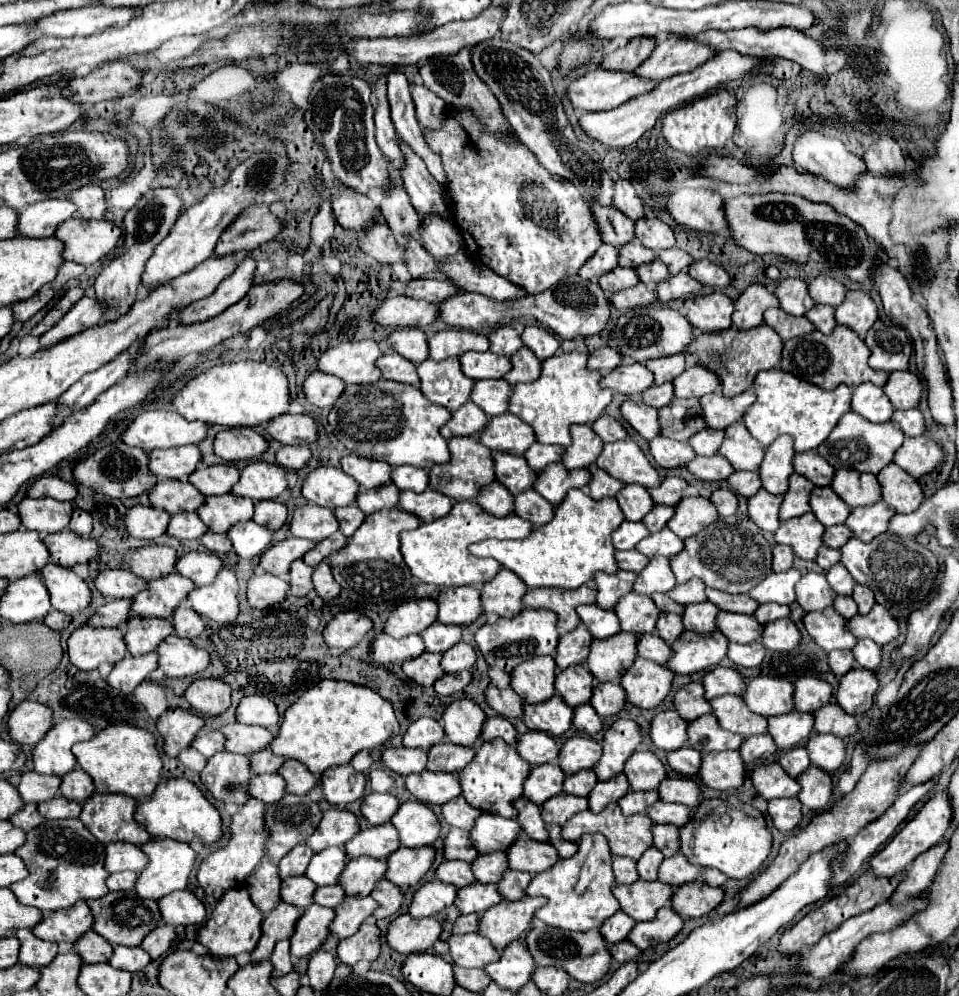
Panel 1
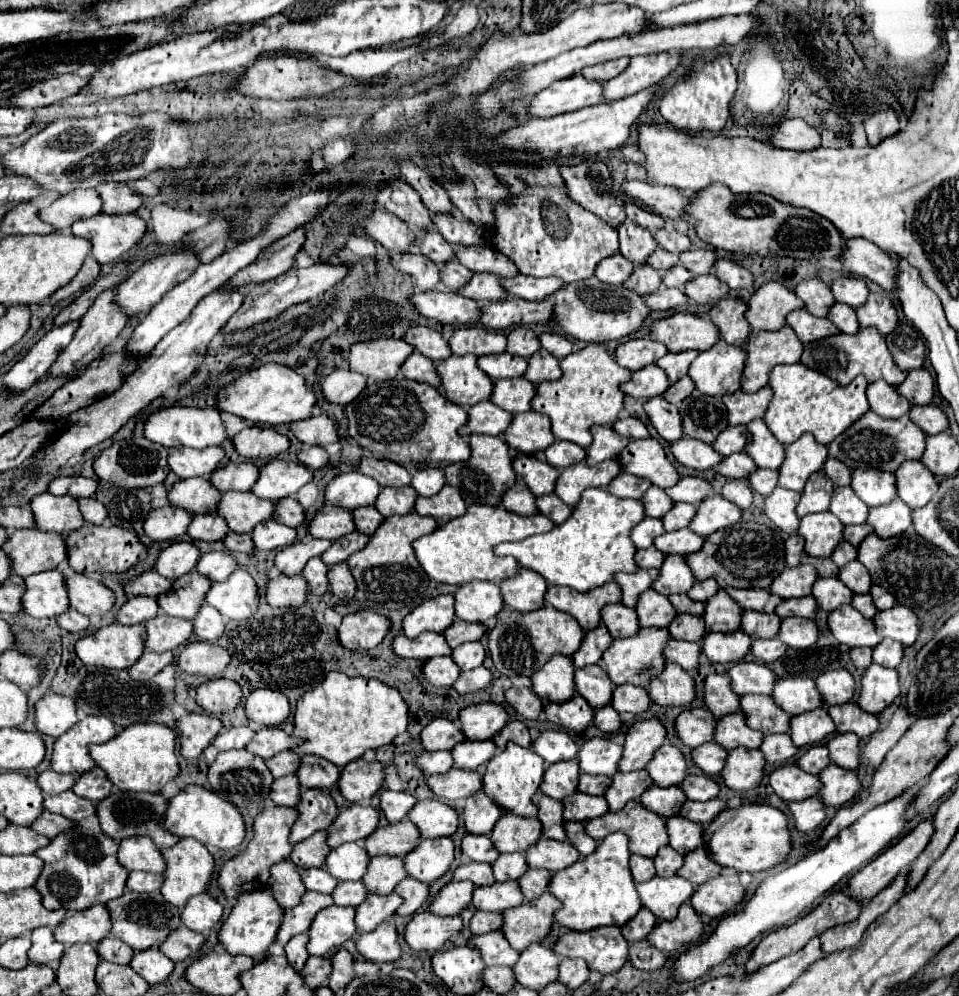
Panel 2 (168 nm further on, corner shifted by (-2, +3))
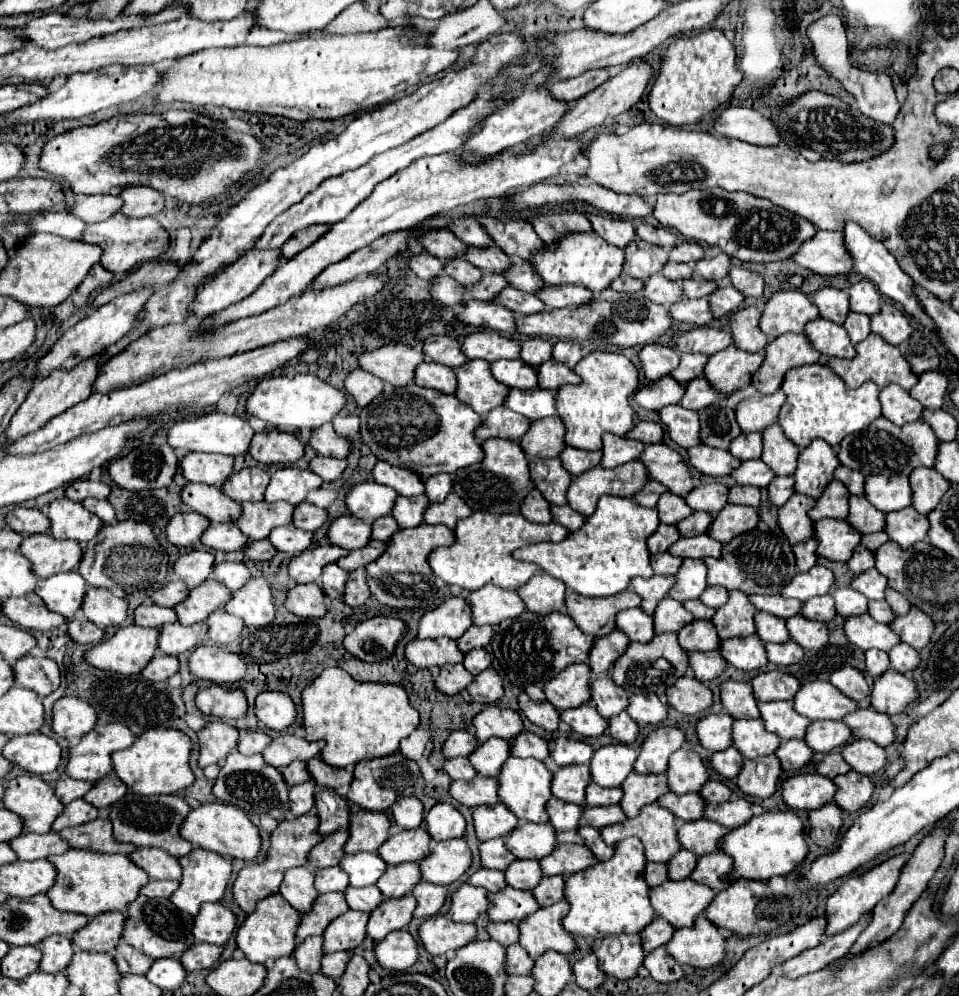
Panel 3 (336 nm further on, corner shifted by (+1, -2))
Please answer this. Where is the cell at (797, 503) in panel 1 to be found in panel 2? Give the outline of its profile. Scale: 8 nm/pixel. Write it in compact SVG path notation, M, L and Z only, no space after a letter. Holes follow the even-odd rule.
M820 470L820 486L818 486L818 472L812 474L796 506L796 514L802 518L812 512L826 512L832 492L834 492L834 482L822 470Z

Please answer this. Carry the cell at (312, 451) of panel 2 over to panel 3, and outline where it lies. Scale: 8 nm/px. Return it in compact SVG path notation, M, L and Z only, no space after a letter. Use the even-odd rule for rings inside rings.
M317 455L315 459L311 459L311 469L323 477L327 483L337 481L343 471L347 469L347 459L335 459L335 457L321 457Z

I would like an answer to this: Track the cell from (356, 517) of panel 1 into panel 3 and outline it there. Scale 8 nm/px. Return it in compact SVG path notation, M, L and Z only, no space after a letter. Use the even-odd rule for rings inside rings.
M387 515L387 517L381 517L373 523L373 533L371 535L377 541L389 541L395 531L399 531L399 525L395 523L395 519L391 515Z

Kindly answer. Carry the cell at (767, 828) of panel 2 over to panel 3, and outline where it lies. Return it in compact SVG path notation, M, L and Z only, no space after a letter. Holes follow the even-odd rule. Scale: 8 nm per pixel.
M769 811L759 817L753 817L747 825L741 825L733 829L723 839L723 851L733 857L735 875L745 879L757 879L767 881L775 875L789 875L809 853L809 847L805 843L805 823L803 819L793 811Z

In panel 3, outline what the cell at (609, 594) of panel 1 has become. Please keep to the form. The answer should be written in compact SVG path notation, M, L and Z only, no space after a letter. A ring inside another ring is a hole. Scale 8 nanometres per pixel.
M653 575L651 579L643 579L643 577L635 577L631 581L631 587L637 591L637 595L641 595L643 603L641 609L649 615L655 613L657 603L667 597L667 591L675 585L675 575Z

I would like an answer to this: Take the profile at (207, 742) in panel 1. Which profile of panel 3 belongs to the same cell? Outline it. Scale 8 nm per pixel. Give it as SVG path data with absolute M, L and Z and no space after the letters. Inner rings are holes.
M253 731L253 733L249 733L249 735L245 735L245 737L239 739L239 747L237 749L243 755L255 755L255 753L261 753L271 741L273 741L273 737L269 733L265 733L265 731Z

